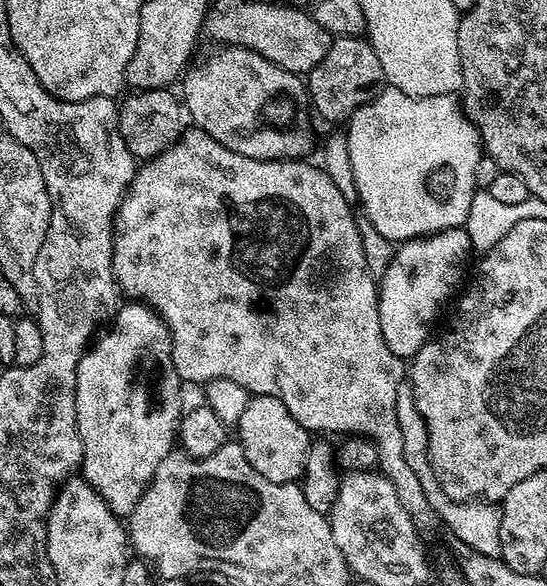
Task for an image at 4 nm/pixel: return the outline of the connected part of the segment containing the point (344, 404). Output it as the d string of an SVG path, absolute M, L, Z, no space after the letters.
M194 127L184 128L183 134L174 141L161 155L152 157L149 161L144 161L136 168L135 177L131 180L131 185L127 189L127 194L123 197L123 202L119 204L118 211L115 212L115 230L113 231L113 275L115 281L119 284L119 292L124 298L134 299L136 302L148 305L149 308L155 310L159 314L159 318L167 325L167 330L171 336L171 354L173 355L173 367L177 371L180 381L197 381L206 383L213 379L233 379L233 383L241 383L241 387L245 387L245 391L257 397L272 397L273 399L281 399L281 403L285 403L285 411L289 411L289 415L293 415L293 419L297 419L297 423L301 427L305 427L307 432L312 435L318 433L339 433L338 435L354 435L356 437L367 437L377 447L377 455L379 456L378 472L389 479L389 483L393 483L393 487L397 491L397 499L401 499L401 507L405 507L405 515L409 515L409 519L413 523L413 527L420 535L428 535L435 528L440 528L441 518L439 513L433 507L433 503L429 499L429 495L425 491L425 487L421 483L421 479L417 475L417 471L413 471L413 467L409 467L409 459L405 459L405 439L401 439L401 423L397 423L397 395L405 381L405 361L404 358L393 355L393 351L389 351L389 347L385 343L385 335L381 335L381 315L379 314L379 287L377 278L369 271L369 263L365 263L365 247L363 240L359 234L359 221L357 217L351 214L352 202L345 195L341 195L341 191L337 191L337 183L333 183L333 179L329 179L329 175L324 173L318 164L306 165L308 162L303 159L294 161L262 161L261 159L249 159L249 155L237 155L237 151L229 151L229 147L221 147L221 143L217 143L217 139L213 139L213 135L205 135L205 131Z

